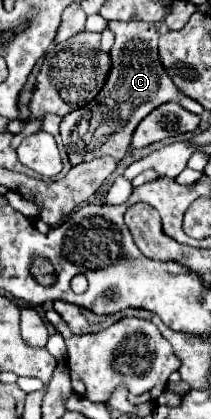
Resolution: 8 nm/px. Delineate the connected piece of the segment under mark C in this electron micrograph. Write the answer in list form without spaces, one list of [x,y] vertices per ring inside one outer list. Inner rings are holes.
[[[110,22],[116,42],[110,50],[112,70],[100,94],[80,110],[62,118],[60,136],[72,166],[92,160],[96,156],[114,156],[122,160],[130,150],[134,128],[164,102],[178,102],[180,92],[164,72],[156,52],[156,26],[148,22]]]

